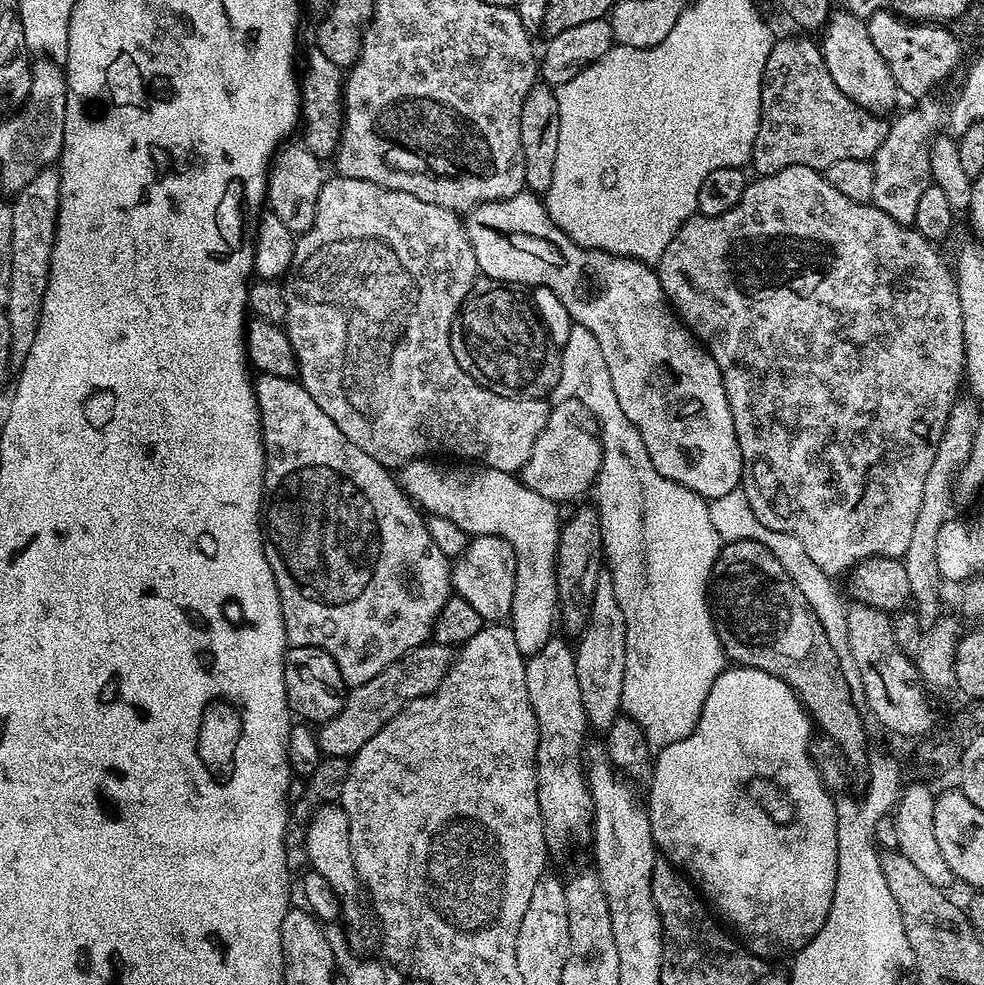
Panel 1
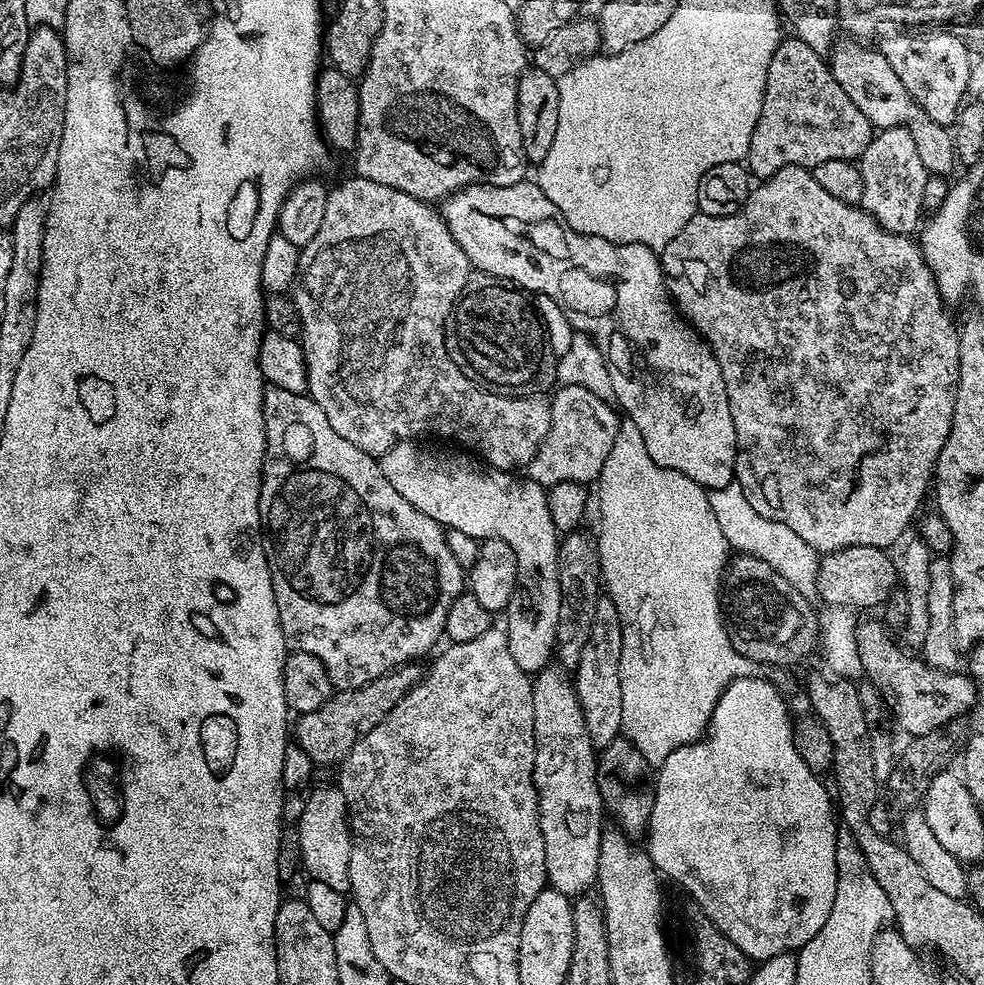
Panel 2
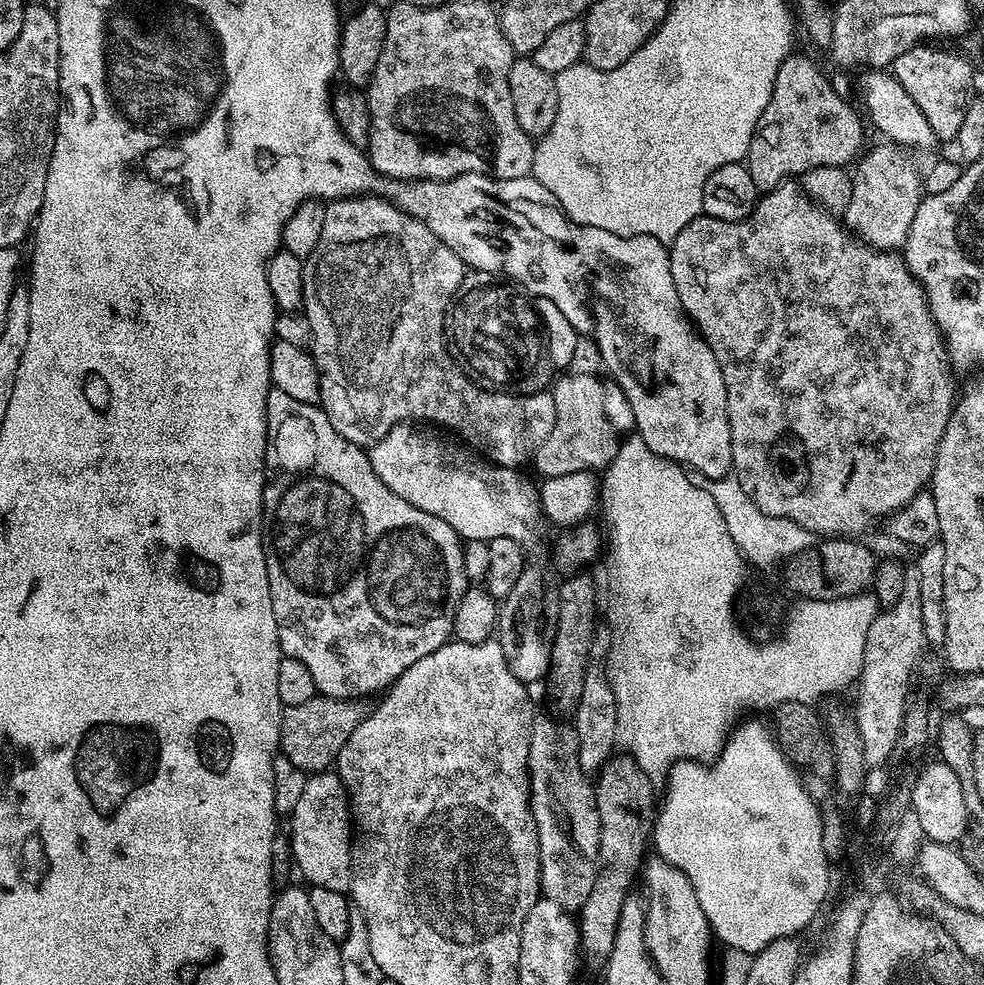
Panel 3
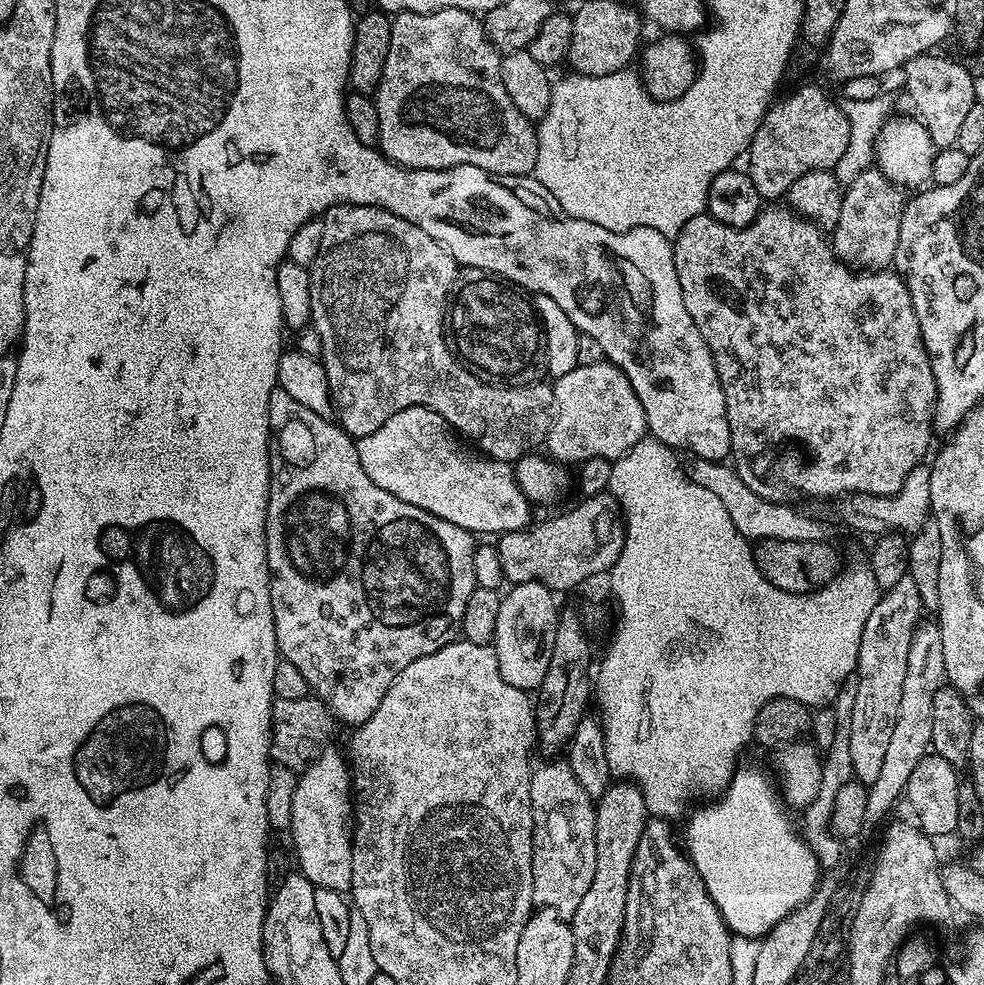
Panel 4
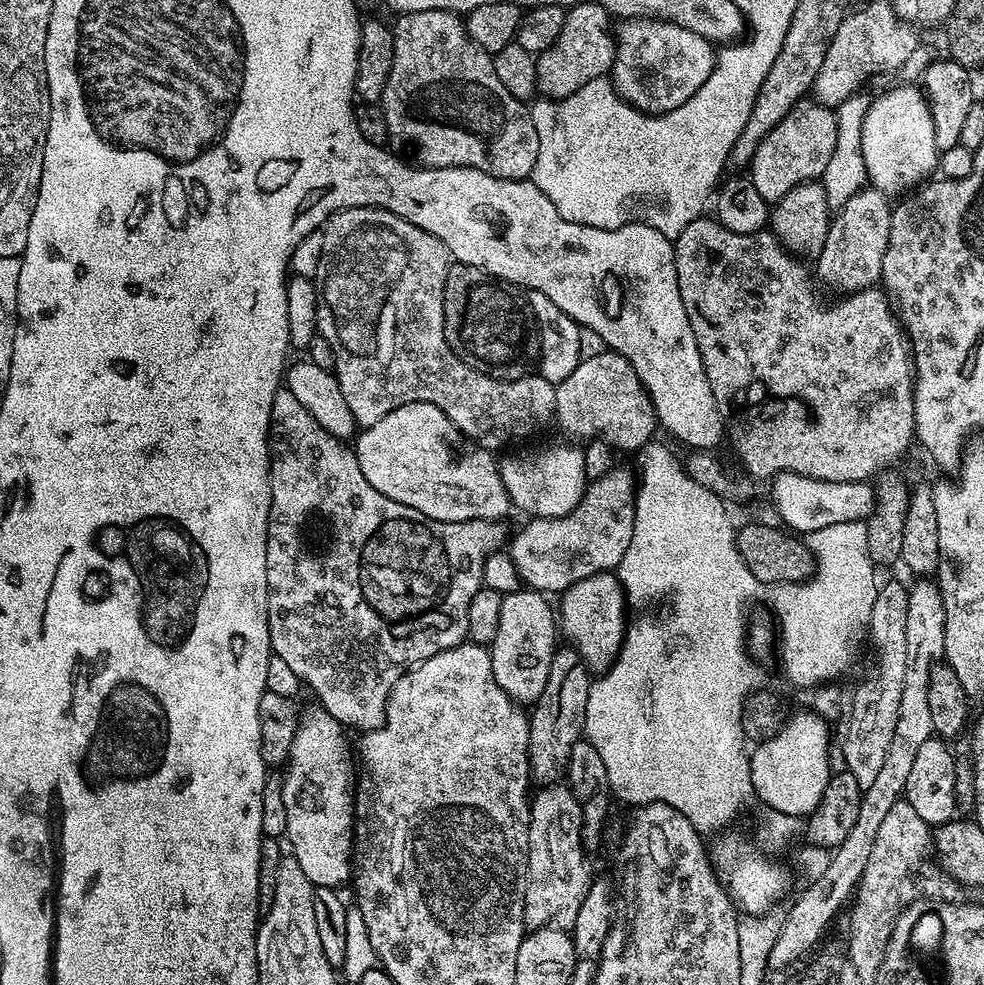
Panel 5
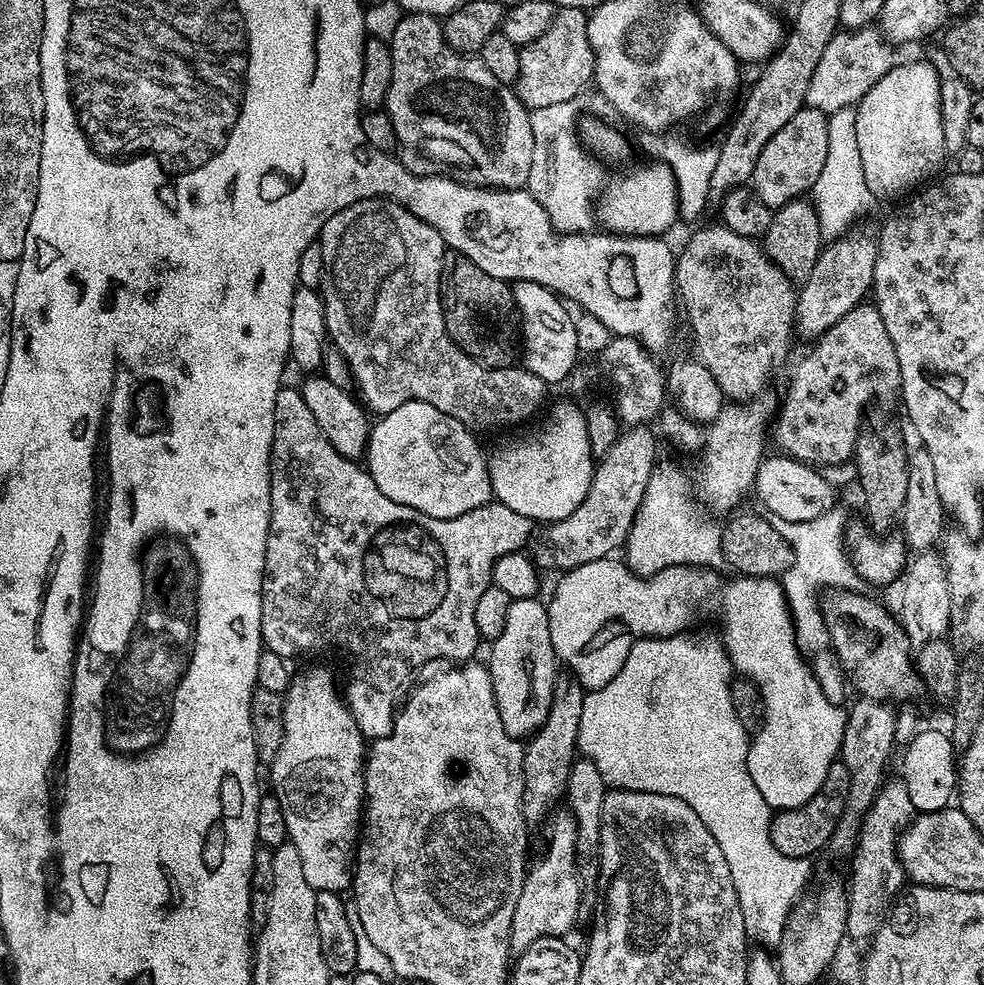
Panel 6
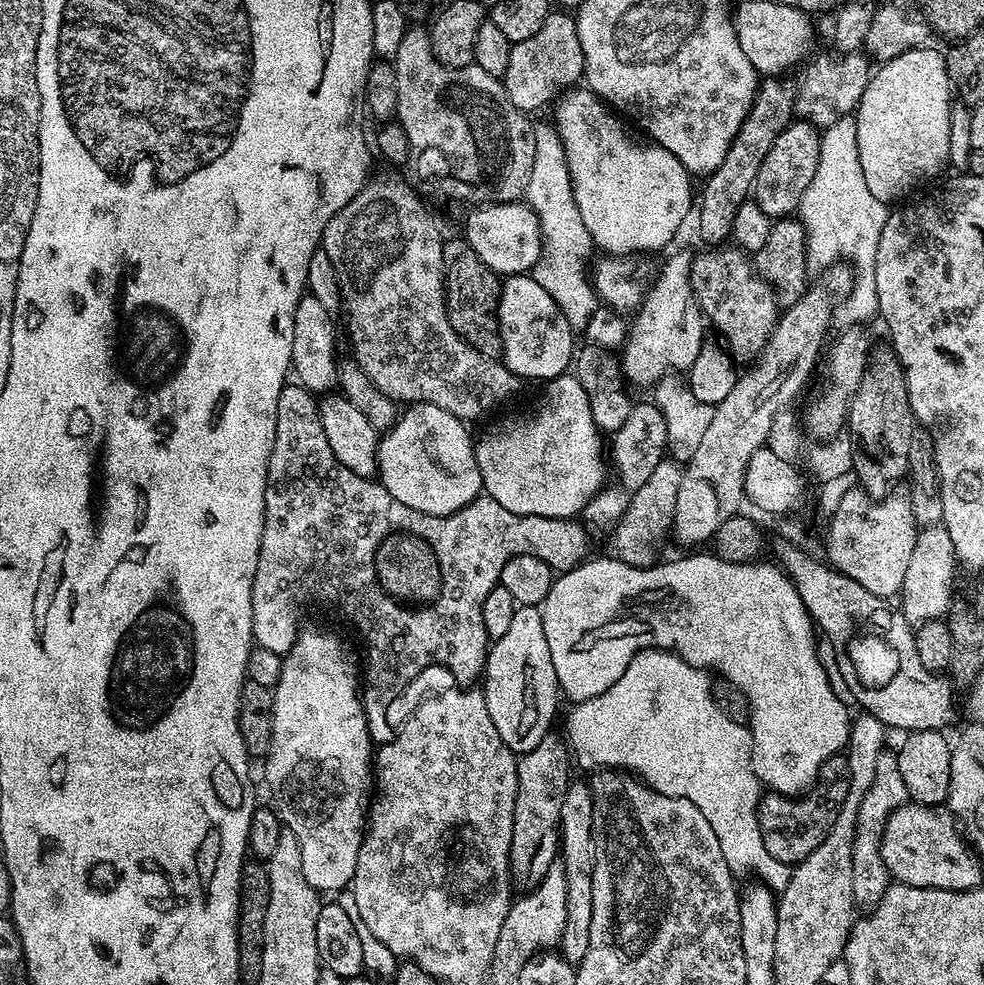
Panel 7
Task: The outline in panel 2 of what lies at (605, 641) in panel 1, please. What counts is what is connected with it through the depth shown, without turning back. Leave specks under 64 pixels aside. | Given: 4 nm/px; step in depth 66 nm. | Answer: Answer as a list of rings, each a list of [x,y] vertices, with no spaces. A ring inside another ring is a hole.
[[[604,594],[598,606],[594,606],[594,626],[574,670],[576,697],[582,706],[582,718],[586,718],[586,734],[590,734],[590,742],[597,750],[610,746],[622,732],[622,678],[618,678],[618,662],[622,662],[622,622],[614,602]]]

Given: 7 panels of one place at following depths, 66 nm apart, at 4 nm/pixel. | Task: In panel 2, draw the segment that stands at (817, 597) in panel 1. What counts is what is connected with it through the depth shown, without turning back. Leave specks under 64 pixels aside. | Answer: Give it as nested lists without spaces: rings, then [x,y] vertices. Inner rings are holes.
[[[732,481],[722,488],[714,488],[708,492],[710,508],[725,535],[729,547],[745,556],[761,558],[769,566],[773,566],[786,582],[790,582],[798,594],[812,598],[817,595],[817,572],[820,569],[820,556],[801,537],[782,523],[766,519],[754,510],[747,501],[739,483]]]

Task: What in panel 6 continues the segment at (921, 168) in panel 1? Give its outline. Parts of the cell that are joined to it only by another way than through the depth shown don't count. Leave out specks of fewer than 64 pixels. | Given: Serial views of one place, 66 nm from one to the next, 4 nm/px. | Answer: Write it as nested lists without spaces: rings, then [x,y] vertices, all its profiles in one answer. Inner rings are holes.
[[[852,230],[843,236],[835,237],[829,243],[832,244],[829,248],[828,245],[821,247],[820,257],[810,274],[810,278],[803,281],[802,287],[799,289],[794,328],[799,335],[801,332],[808,339],[808,342],[815,341],[823,336],[826,330],[830,330],[834,326],[834,322],[838,322],[838,318],[842,318],[849,310],[855,308],[872,291],[874,262],[876,261],[876,240],[873,237],[868,237],[864,232],[856,231]]]

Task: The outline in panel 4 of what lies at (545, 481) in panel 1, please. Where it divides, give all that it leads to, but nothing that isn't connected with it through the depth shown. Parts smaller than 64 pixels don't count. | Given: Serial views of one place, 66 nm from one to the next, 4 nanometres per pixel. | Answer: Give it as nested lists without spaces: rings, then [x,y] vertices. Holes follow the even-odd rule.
[[[607,362],[579,363],[574,370],[570,370],[570,374],[555,377],[552,393],[554,394],[554,411],[546,441],[546,452],[561,466],[569,466],[568,464],[579,466],[584,460],[592,458],[604,458],[615,462],[621,456],[626,455],[648,432],[642,402],[638,402],[634,394],[634,386],[630,386],[626,374],[618,366]]]

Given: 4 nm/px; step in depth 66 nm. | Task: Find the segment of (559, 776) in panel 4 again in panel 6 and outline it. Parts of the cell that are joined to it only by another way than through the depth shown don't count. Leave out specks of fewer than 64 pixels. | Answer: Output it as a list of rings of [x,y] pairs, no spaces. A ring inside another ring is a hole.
[[[560,806],[547,817],[543,828],[544,853],[537,858],[533,868],[531,865],[527,869],[522,894],[518,894],[518,906],[514,906],[514,922],[510,922],[510,949],[516,954],[538,942],[538,938],[567,937],[567,932],[575,926],[580,916],[582,885],[576,867],[574,818],[567,807]]]

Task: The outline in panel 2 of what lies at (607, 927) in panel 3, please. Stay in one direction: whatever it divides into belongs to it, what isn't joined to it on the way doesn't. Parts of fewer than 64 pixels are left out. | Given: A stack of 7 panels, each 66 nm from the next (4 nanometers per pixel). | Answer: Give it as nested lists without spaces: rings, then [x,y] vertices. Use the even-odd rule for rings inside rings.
[[[617,738],[610,746],[599,749],[596,757],[596,781],[600,796],[609,817],[614,819],[615,827],[629,834],[643,833],[650,822],[654,810],[654,768],[648,759],[627,738]]]

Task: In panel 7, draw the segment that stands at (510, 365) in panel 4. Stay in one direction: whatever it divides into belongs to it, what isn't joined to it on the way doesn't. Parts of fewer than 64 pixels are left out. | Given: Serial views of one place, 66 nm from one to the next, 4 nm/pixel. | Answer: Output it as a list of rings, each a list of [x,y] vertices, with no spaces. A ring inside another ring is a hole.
[[[445,239],[442,250],[444,263],[444,305],[448,311],[450,326],[474,350],[485,354],[500,351],[500,327],[498,326],[498,302],[500,301],[501,277],[474,250],[467,240]]]

